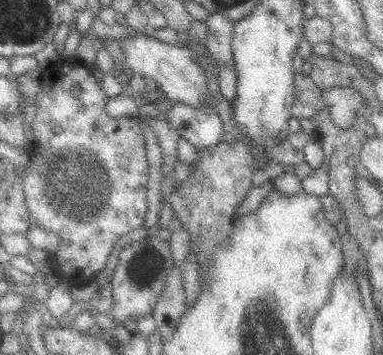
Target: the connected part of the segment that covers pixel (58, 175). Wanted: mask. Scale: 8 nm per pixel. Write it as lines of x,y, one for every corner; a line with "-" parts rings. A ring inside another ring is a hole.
61,65
55,71
55,77
53,69
42,71
34,102
35,115
28,124
34,138
26,149
21,164
22,174
18,175
25,213
29,227
34,225
56,235
57,245
47,253
47,266
54,271
60,283
71,288
85,287
105,269
115,243
145,221
145,169
149,170
145,133
136,119
111,119
107,116
107,99
103,89
95,82
93,74
83,67
-
73,83
82,87
80,95
71,93
69,88

